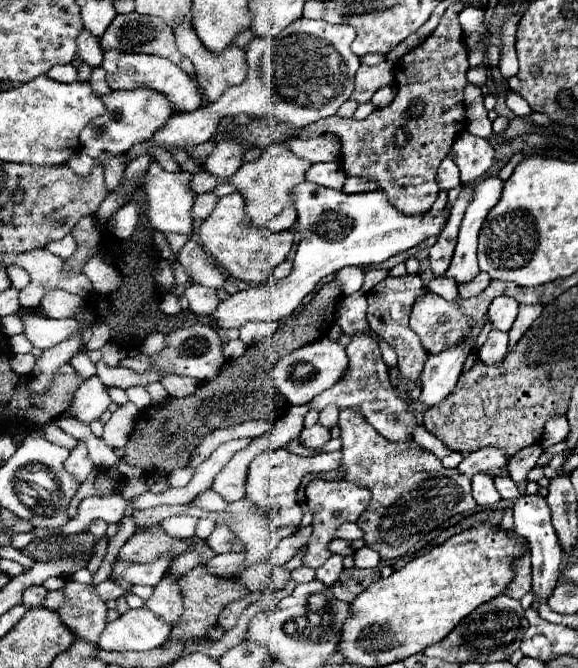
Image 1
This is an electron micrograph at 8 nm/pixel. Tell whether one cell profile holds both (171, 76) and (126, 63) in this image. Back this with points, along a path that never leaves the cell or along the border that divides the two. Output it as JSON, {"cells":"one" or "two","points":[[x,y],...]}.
{"cells":"one","points":[[166,69]]}

